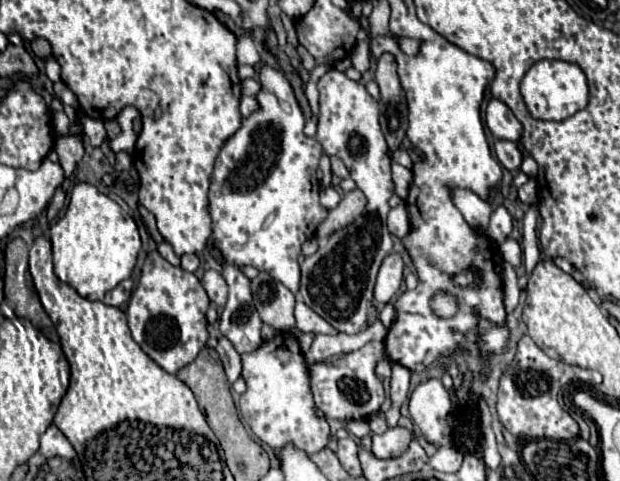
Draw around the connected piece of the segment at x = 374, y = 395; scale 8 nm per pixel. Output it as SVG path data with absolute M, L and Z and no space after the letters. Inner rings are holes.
M369 341L359 353L349 353L337 361L325 361L311 367L311 389L317 409L331 419L369 419L385 401L385 391L375 375L375 363L383 359L383 343Z

